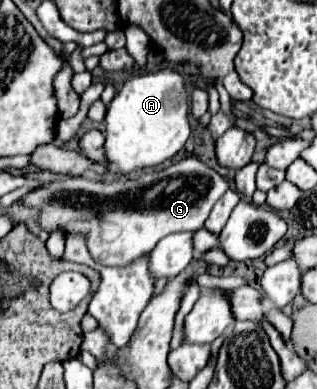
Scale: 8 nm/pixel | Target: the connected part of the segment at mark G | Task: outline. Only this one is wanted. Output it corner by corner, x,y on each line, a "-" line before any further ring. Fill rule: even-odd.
185,158
169,168
163,168
155,174
147,172
139,178
119,178
119,180
87,180
87,178
67,178
61,182
49,182
39,190
33,190
25,196
25,204
39,210
41,226
51,232
61,228
65,232
85,232
87,248
93,258
107,266
125,266
141,254
153,250
161,238
181,230
201,230
215,202
229,190
229,182
209,168
199,158

